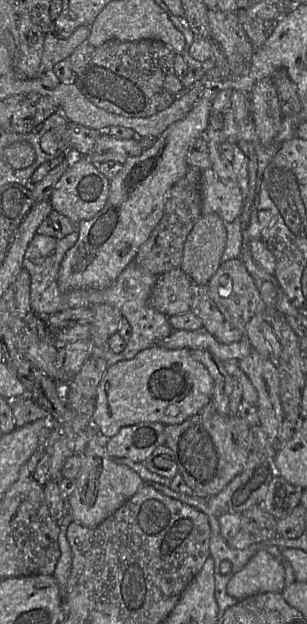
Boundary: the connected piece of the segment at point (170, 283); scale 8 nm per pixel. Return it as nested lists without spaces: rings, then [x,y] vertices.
[[[178,267],[157,277],[148,304],[167,317],[191,312],[192,279]]]

